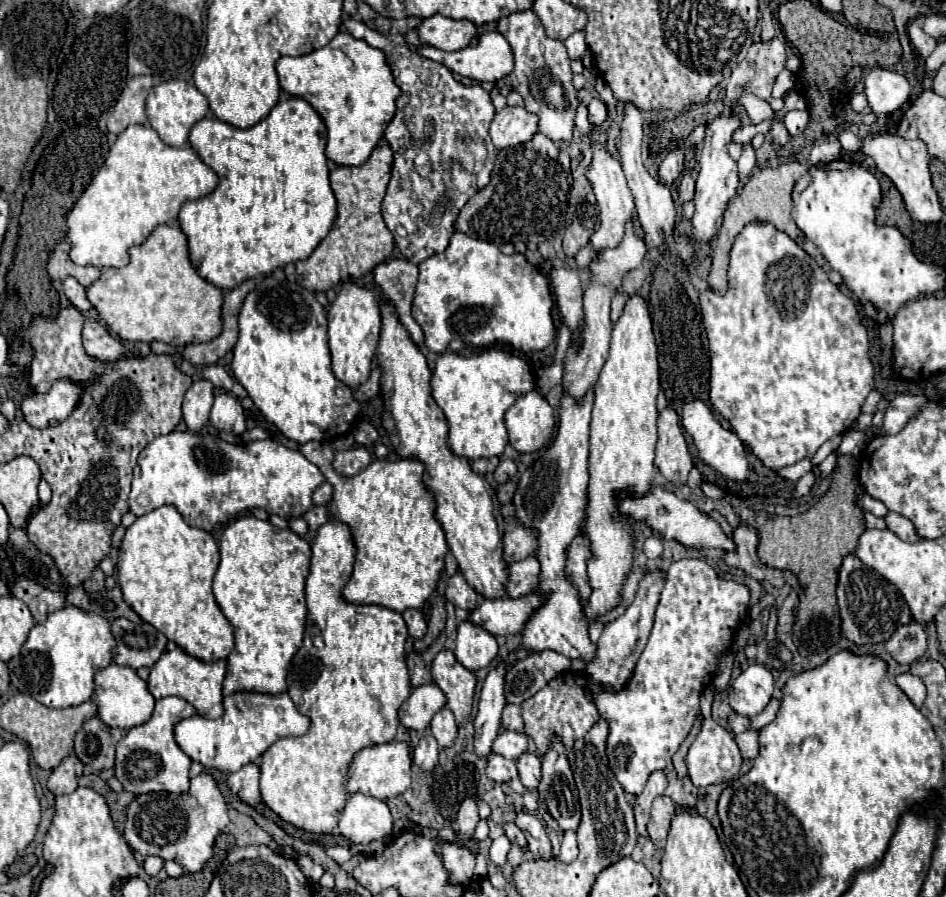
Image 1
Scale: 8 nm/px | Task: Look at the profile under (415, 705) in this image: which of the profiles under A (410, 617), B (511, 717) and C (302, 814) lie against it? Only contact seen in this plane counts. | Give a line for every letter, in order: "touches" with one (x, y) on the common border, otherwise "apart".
A: apart
B: apart
C: touches (400, 707)

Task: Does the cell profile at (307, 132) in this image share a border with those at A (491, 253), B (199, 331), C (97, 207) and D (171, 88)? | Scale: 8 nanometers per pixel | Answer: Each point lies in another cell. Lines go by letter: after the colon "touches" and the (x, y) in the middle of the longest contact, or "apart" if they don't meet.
A: apart
B: touches (192, 265)
C: touches (206, 166)
D: touches (192, 127)

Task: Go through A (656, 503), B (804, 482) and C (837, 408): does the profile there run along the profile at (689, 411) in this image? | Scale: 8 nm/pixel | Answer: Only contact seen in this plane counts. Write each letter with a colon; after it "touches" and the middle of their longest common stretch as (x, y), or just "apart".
A: apart
B: apart
C: touches (740, 438)

